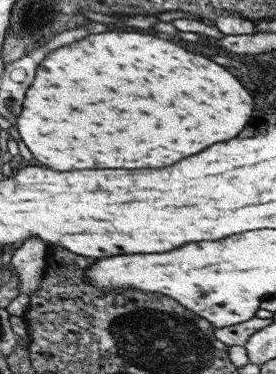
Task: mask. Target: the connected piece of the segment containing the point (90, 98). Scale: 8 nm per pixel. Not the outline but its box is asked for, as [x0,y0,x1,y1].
[16,32,254,172]

